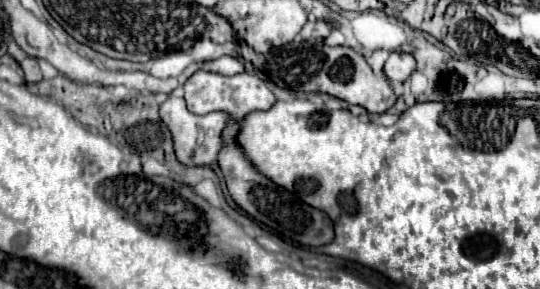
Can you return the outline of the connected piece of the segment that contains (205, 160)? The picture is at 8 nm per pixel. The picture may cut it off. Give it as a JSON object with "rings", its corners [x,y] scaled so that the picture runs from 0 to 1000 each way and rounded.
{"rings":[[[311,332],[311,346],[296,367],[296,408],[300,422],[311,436],[311,450],[319,457],[319,484],[322,484],[322,526],[333,567],[341,574],[389,574],[411,623],[411,595],[404,581],[404,526],[411,512],[411,450],[422,429],[426,401],[419,388],[389,388],[378,401],[356,394],[344,374],[344,346],[341,339],[322,339]]]}

